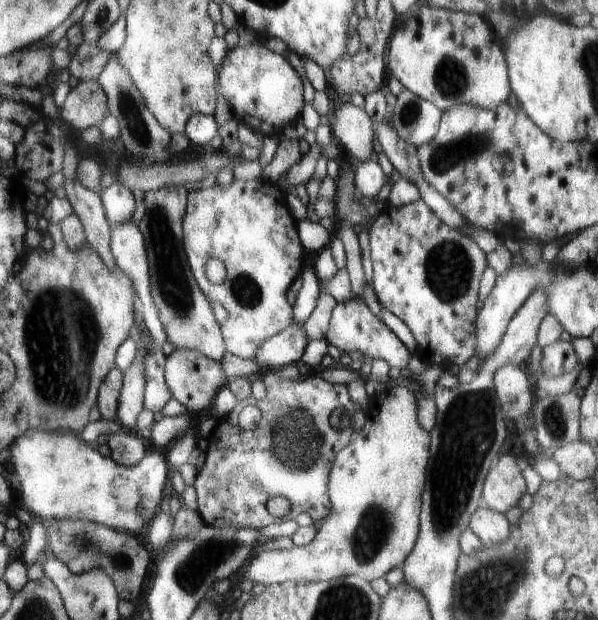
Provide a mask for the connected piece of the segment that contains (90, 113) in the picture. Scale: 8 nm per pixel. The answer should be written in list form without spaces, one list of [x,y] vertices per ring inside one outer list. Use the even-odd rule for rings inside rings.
[[[80,81],[72,88],[59,110],[60,122],[82,130],[97,127],[107,116],[108,100],[98,81]]]

